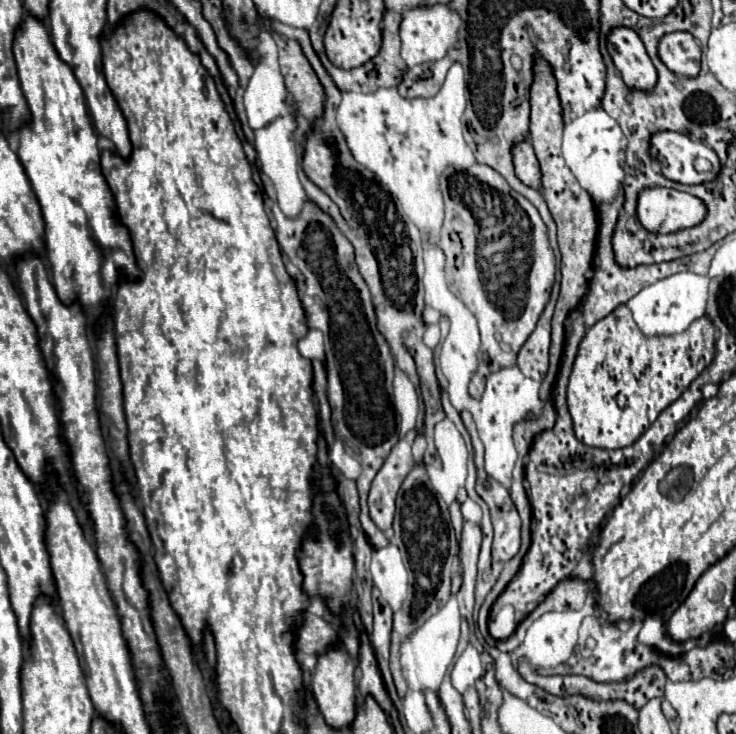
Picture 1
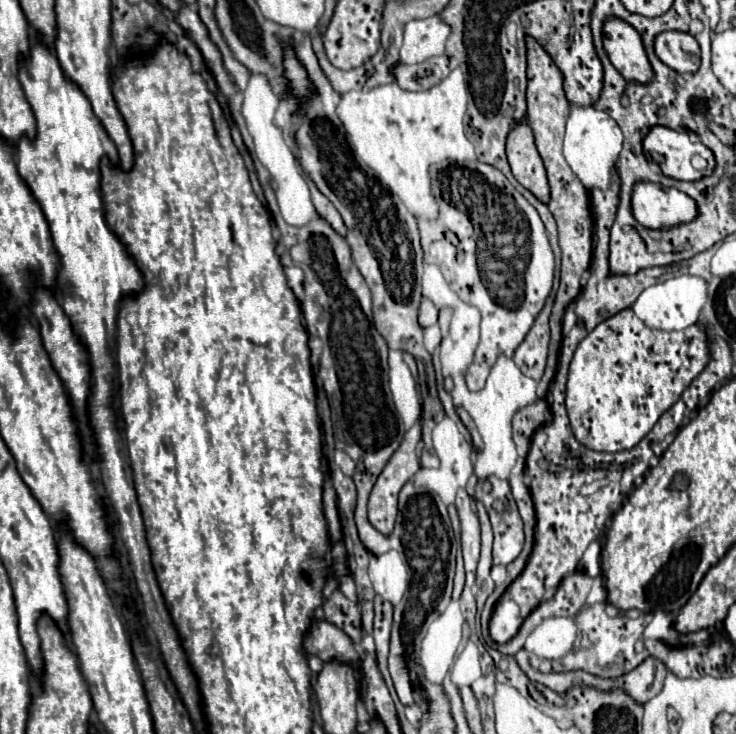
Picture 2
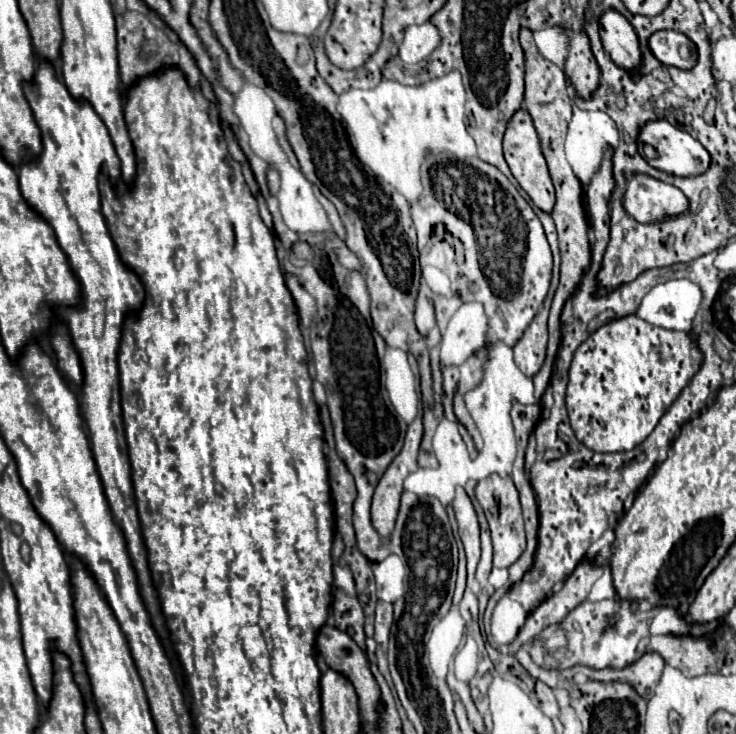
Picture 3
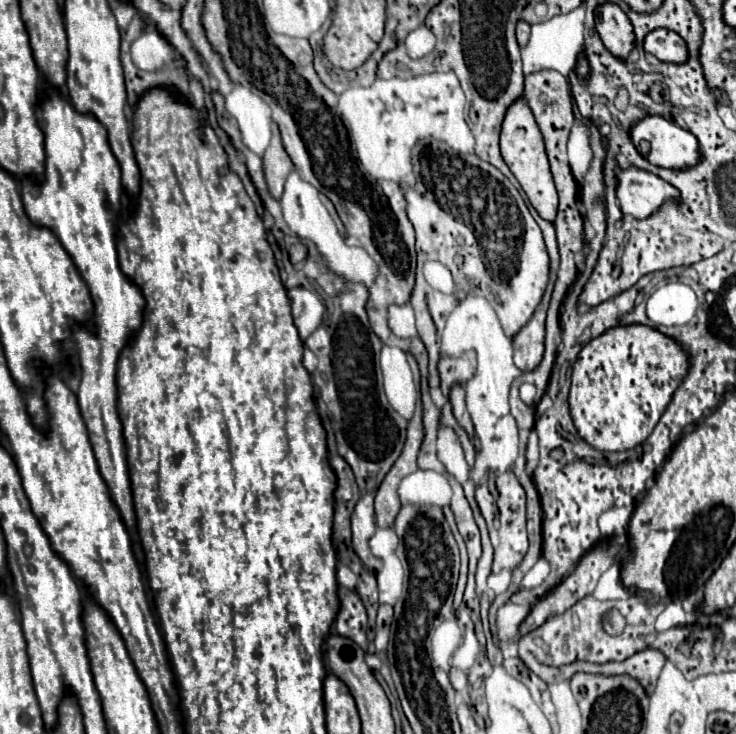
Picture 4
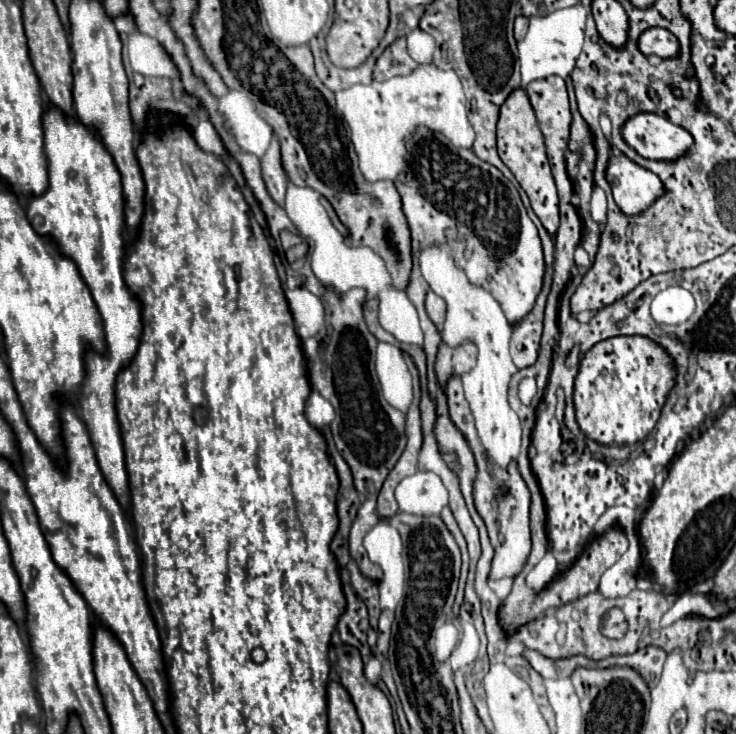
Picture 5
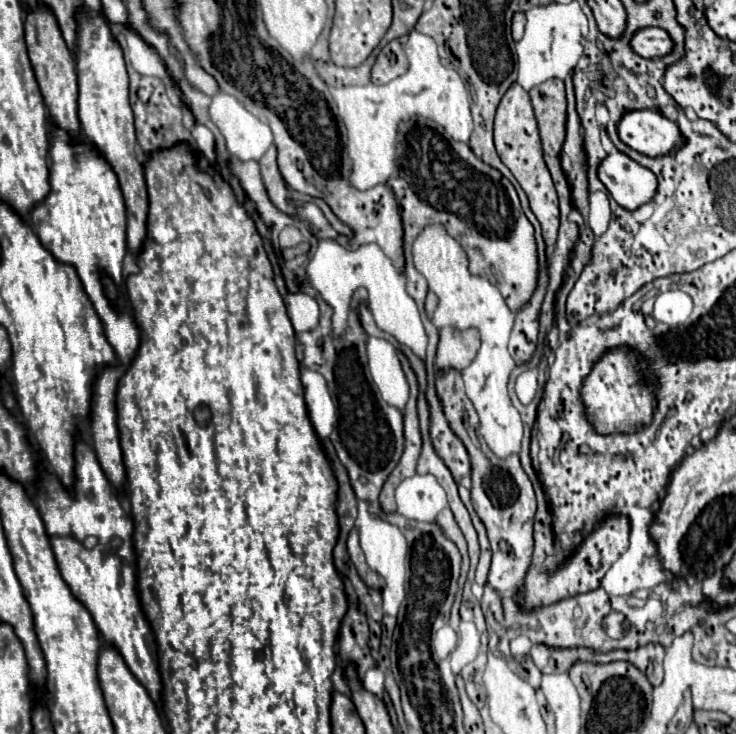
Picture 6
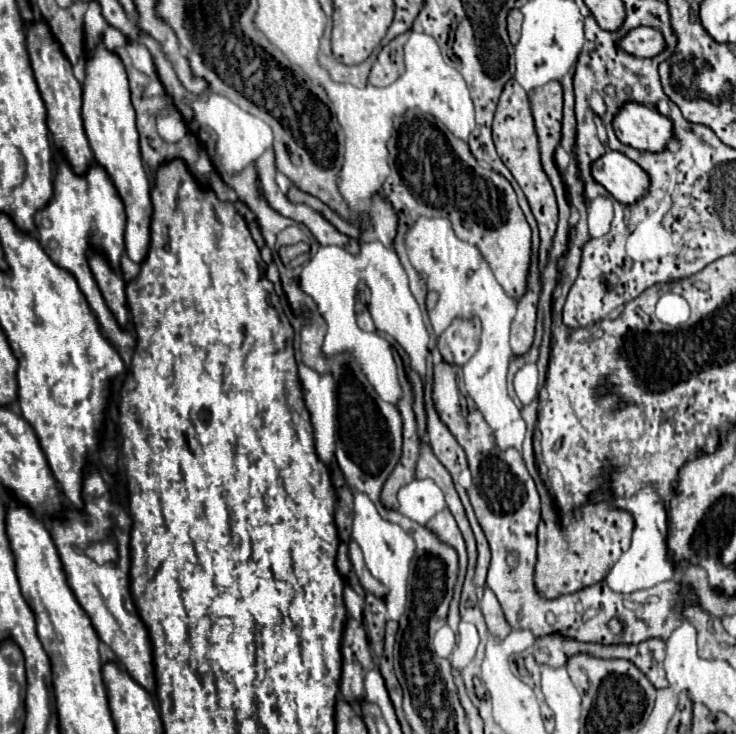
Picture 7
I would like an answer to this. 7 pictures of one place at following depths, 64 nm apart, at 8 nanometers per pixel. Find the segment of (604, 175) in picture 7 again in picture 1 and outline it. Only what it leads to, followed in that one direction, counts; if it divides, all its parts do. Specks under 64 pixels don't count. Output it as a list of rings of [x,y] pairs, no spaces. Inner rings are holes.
[[[644,188],[638,194],[638,220],[648,232],[676,232],[700,224],[706,216],[702,200],[672,188]]]

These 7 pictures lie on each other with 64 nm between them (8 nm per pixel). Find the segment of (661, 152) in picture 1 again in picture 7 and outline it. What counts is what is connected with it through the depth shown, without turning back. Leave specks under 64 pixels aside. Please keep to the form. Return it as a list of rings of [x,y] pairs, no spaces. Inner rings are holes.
[[[626,102],[614,116],[612,120],[612,126],[614,126],[614,132],[616,132],[616,138],[622,142],[622,144],[628,144],[636,150],[648,150],[648,152],[658,152],[662,148],[666,148],[666,144],[670,142],[672,138],[672,122],[662,116],[658,110],[650,110],[648,106],[644,104],[638,104],[638,102]]]

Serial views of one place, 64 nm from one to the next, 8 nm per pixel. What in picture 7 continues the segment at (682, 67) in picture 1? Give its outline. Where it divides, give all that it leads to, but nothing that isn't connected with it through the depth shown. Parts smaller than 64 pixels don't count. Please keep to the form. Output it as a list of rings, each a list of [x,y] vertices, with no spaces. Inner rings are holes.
[[[638,26],[638,28],[630,30],[616,46],[632,56],[650,58],[650,56],[656,56],[664,50],[664,38],[656,28]]]

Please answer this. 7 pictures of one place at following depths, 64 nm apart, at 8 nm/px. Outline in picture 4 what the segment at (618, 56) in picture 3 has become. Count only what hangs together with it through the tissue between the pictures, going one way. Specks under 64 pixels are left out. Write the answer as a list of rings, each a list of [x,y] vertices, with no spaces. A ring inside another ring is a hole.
[[[604,2],[596,6],[594,10],[594,20],[596,20],[596,30],[604,42],[604,46],[614,54],[614,56],[628,56],[630,50],[634,48],[634,36],[632,36],[632,24],[628,16],[622,12],[618,4]]]

